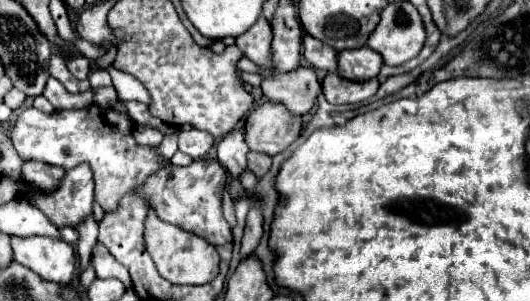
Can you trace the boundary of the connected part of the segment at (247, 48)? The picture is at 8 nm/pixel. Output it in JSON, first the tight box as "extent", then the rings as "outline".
{"extent":[237,16,275,70],"outline":[[[261,16],[245,36],[237,36],[237,48],[259,68],[275,70],[275,64],[271,60],[271,32],[267,20]]]}

